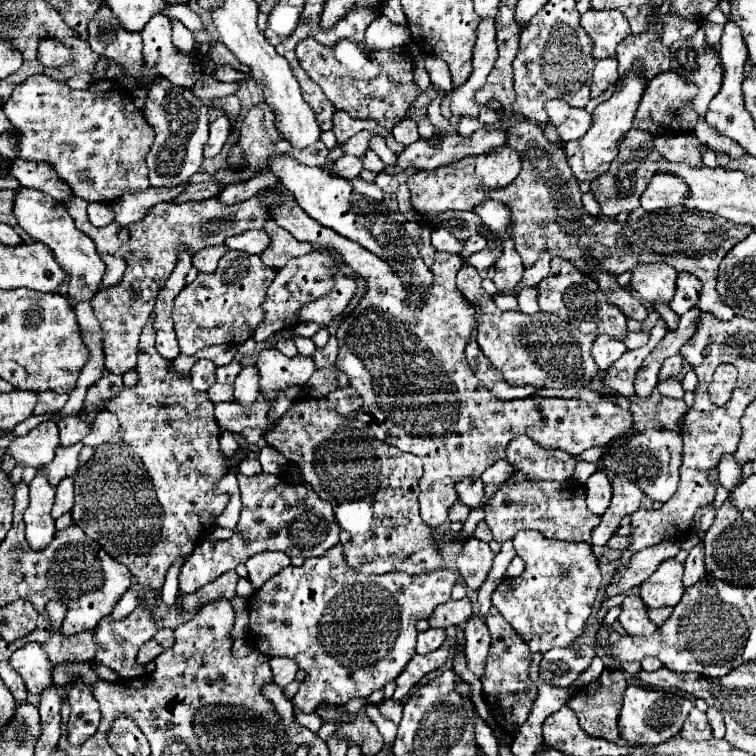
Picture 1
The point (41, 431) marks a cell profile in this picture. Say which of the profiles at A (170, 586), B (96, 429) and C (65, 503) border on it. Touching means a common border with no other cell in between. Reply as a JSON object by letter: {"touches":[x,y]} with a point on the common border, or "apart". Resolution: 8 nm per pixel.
{"A":"apart","B":"apart","C":"apart"}

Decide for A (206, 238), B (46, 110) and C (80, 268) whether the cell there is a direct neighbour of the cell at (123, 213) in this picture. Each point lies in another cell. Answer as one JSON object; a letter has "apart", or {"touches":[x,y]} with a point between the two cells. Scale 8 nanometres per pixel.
{"A":{"touches":[146,213]},"B":{"touches":[129,191]},"C":"apart"}

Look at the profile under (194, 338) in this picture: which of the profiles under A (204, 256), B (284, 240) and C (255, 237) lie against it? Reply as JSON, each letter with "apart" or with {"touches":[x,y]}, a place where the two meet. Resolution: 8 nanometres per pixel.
{"A":{"touches":[216,267]},"B":{"touches":[266,265]},"C":{"touches":[244,252]}}

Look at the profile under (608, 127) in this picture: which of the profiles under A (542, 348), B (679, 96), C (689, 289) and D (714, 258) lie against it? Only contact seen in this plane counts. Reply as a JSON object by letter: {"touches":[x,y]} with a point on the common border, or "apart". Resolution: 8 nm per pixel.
{"A":"apart","B":{"touches":[637,104]},"C":"apart","D":{"touches":[569,164]}}

